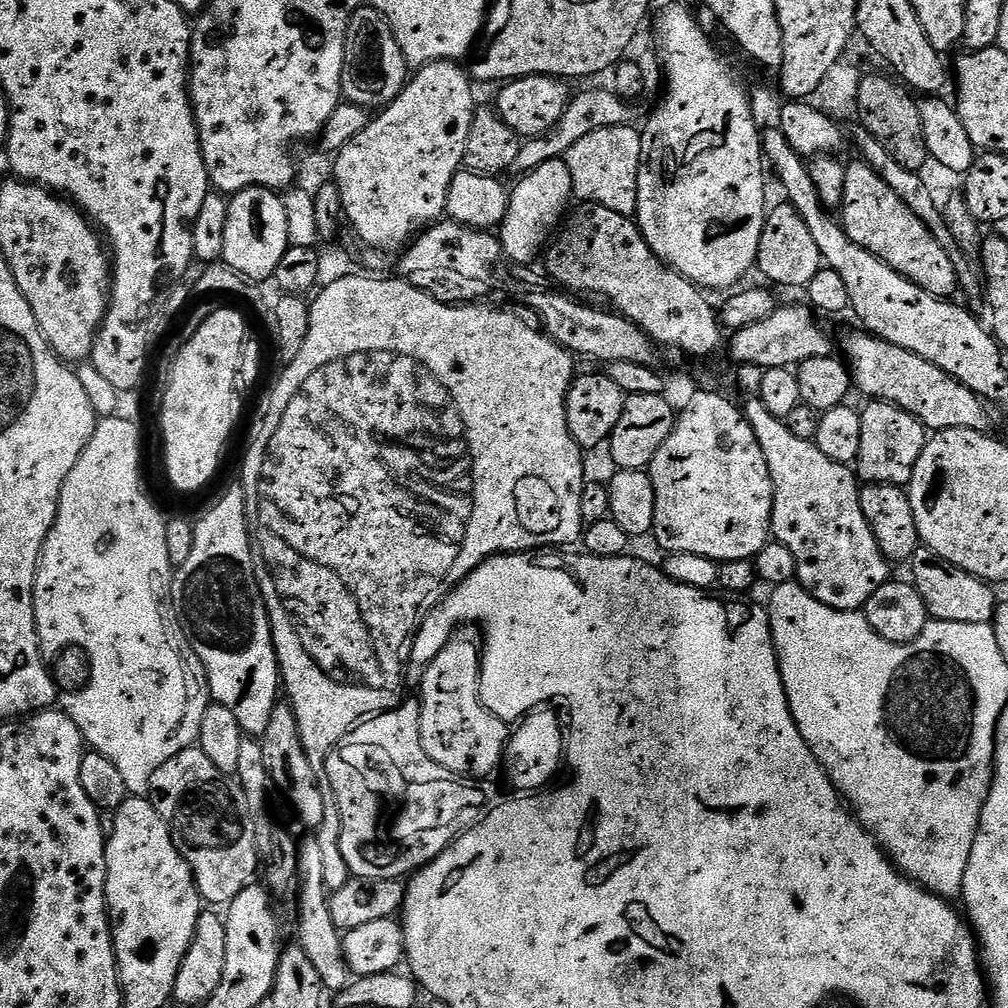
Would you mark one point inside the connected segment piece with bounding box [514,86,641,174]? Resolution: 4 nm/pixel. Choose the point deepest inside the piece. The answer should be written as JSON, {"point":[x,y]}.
{"point":[597,108]}

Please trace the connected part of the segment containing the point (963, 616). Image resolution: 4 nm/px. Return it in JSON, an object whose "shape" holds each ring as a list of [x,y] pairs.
{"shape":[[[923,546],[916,549],[910,567],[912,567],[911,583],[916,585],[918,594],[922,594],[922,602],[926,602],[926,610],[931,619],[942,622],[991,624],[998,603],[998,597],[992,593],[991,583],[979,580],[974,574],[946,562],[946,558],[934,554]]]}

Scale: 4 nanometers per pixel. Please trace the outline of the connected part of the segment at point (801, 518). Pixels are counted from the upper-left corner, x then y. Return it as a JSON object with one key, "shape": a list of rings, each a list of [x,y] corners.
{"shape":[[[752,398],[748,405],[743,405],[742,411],[754,430],[754,438],[758,438],[758,446],[762,446],[762,454],[766,457],[766,466],[770,470],[770,478],[772,479],[772,536],[775,543],[786,546],[786,550],[790,550],[790,554],[794,554],[796,559],[796,580],[800,587],[806,589],[814,598],[818,598],[818,602],[822,602],[834,610],[860,612],[864,603],[870,598],[870,594],[874,594],[874,590],[878,590],[878,586],[882,586],[890,579],[890,572],[888,572],[890,561],[882,554],[882,550],[866,522],[866,514],[862,514],[862,506],[860,505],[861,485],[858,483],[855,471],[847,464],[839,464],[830,458],[826,458],[826,454],[822,454],[822,450],[818,450],[815,442],[803,440],[792,434],[787,426],[784,425],[783,419],[770,414],[770,410],[766,410],[766,406],[762,406],[760,399]]]}

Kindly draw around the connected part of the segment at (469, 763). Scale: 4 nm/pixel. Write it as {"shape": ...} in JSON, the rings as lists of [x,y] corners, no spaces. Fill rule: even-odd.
{"shape":[[[461,627],[436,657],[424,665],[418,693],[422,750],[438,766],[465,778],[481,778],[496,767],[499,769],[505,763],[510,737],[509,721],[494,715],[480,697],[482,648],[477,640],[475,627]]]}

